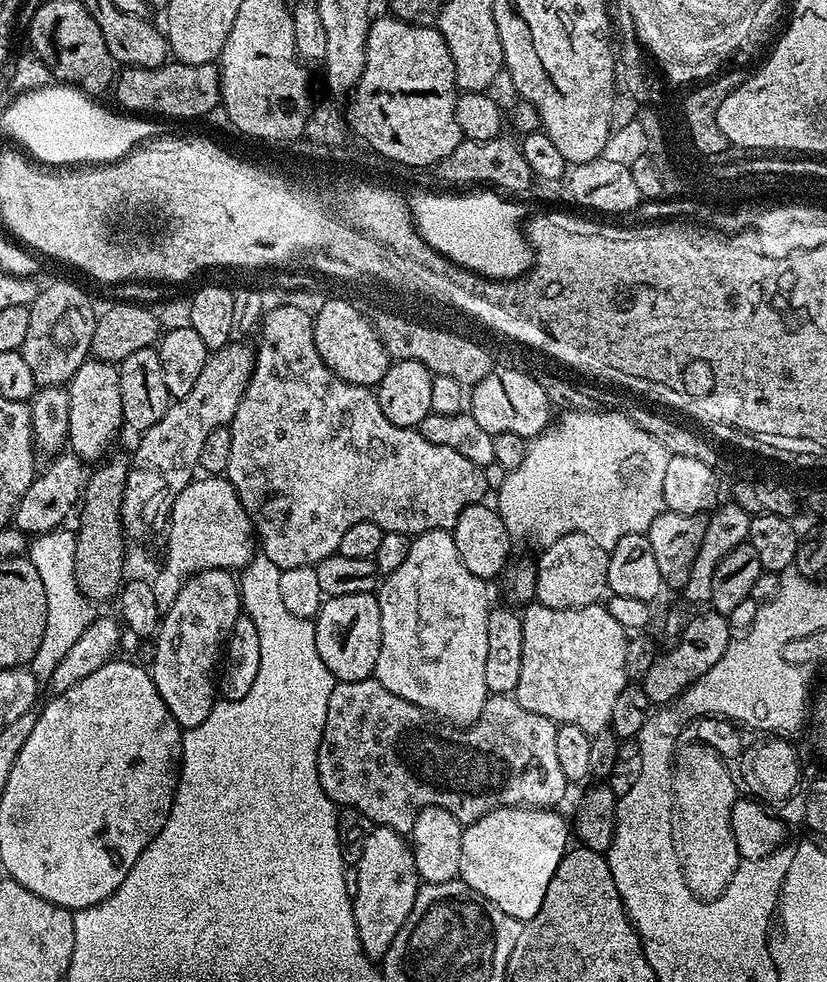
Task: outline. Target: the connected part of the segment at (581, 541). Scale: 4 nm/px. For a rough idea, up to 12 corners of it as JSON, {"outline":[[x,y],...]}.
{"outline":[[571,532],[539,553],[535,603],[570,610],[609,595],[609,549]]}

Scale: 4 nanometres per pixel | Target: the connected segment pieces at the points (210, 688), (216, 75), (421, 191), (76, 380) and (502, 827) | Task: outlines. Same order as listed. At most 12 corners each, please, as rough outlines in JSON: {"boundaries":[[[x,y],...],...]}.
{"boundaries":[[[227,568],[189,575],[154,637],[152,681],[187,730],[218,700],[242,614]],[[125,67],[116,100],[132,114],[192,120],[221,107],[220,69]],[[494,190],[404,197],[420,239],[505,282],[529,271],[524,205]],[[117,365],[74,373],[67,447],[99,461],[124,424]],[[495,808],[462,831],[459,879],[538,914],[570,847],[559,811]]]}

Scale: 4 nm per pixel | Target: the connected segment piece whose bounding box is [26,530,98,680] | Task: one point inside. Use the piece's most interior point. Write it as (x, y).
(68, 613)

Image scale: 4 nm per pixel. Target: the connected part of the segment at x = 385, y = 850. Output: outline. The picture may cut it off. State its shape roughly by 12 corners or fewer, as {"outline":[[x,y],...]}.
{"outline":[[373,827],[352,913],[369,958],[390,950],[422,883],[409,841]]}

